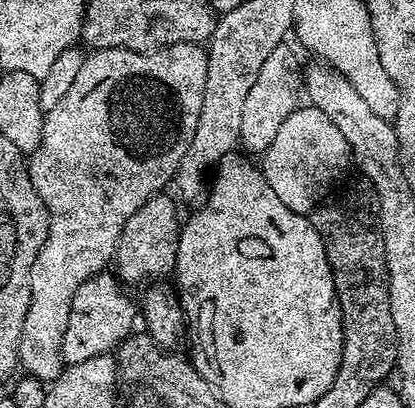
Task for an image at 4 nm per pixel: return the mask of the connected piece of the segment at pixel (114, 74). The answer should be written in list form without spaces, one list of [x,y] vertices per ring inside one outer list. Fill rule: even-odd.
[[[196,43],[173,44],[170,47],[147,53],[133,52],[125,48],[103,48],[86,54],[83,66],[79,68],[79,74],[75,76],[75,82],[71,84],[71,89],[67,89],[67,97],[63,97],[63,101],[59,101],[55,109],[45,113],[43,137],[27,159],[29,180],[35,193],[39,193],[49,214],[47,241],[43,241],[43,249],[39,249],[39,257],[35,257],[35,265],[31,265],[31,301],[27,309],[27,317],[23,321],[23,333],[17,354],[20,370],[28,378],[40,379],[42,383],[48,385],[60,377],[63,370],[61,346],[63,345],[63,333],[67,329],[67,313],[71,313],[71,297],[75,297],[75,289],[79,289],[91,277],[102,274],[108,268],[105,266],[108,263],[110,266],[114,262],[117,243],[121,240],[121,234],[131,213],[135,213],[135,209],[139,209],[139,205],[143,205],[151,196],[162,194],[166,190],[165,186],[168,183],[170,186],[174,182],[177,166],[185,152],[185,143],[182,141],[187,141],[195,133],[195,125],[199,121],[199,109],[203,109],[203,89],[206,85],[207,51],[204,46]]]

